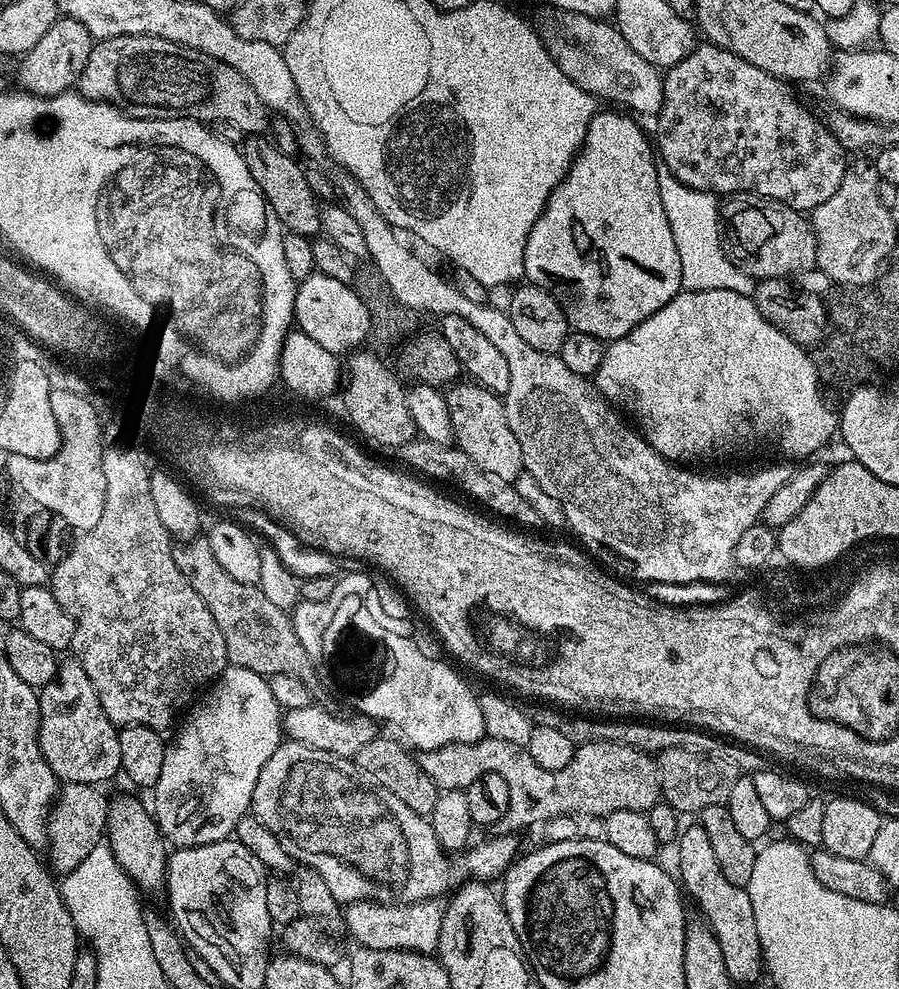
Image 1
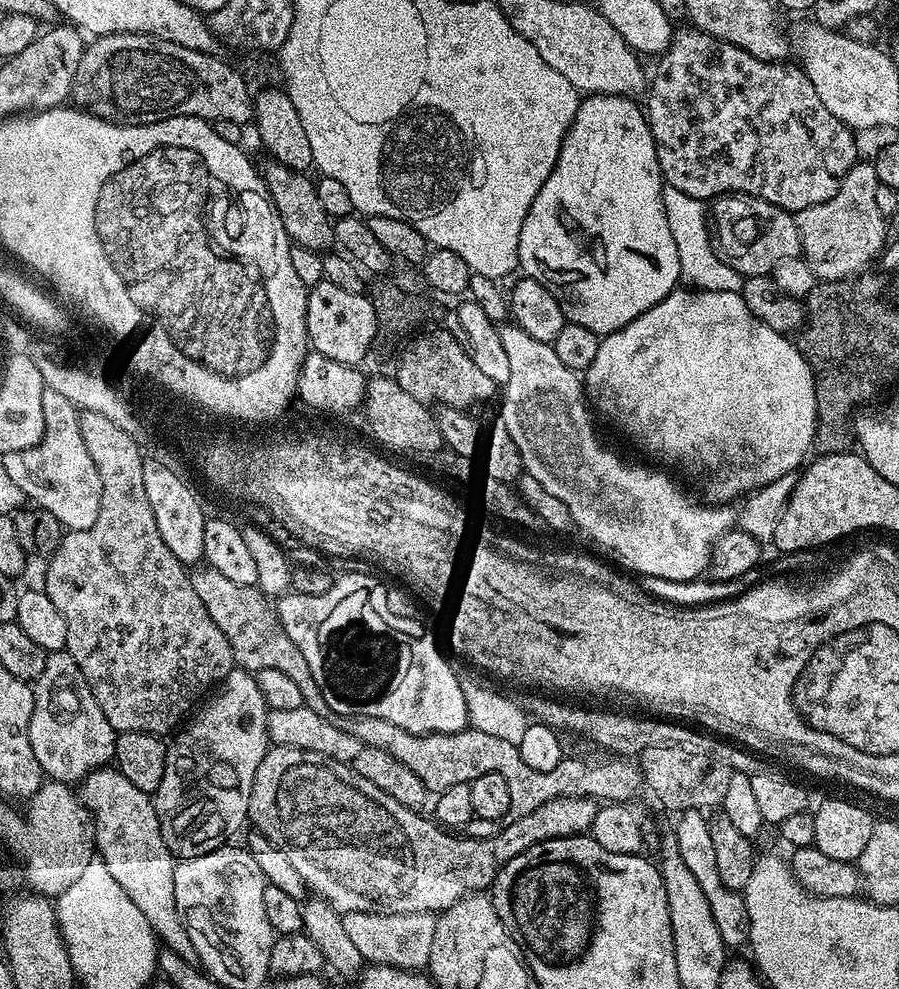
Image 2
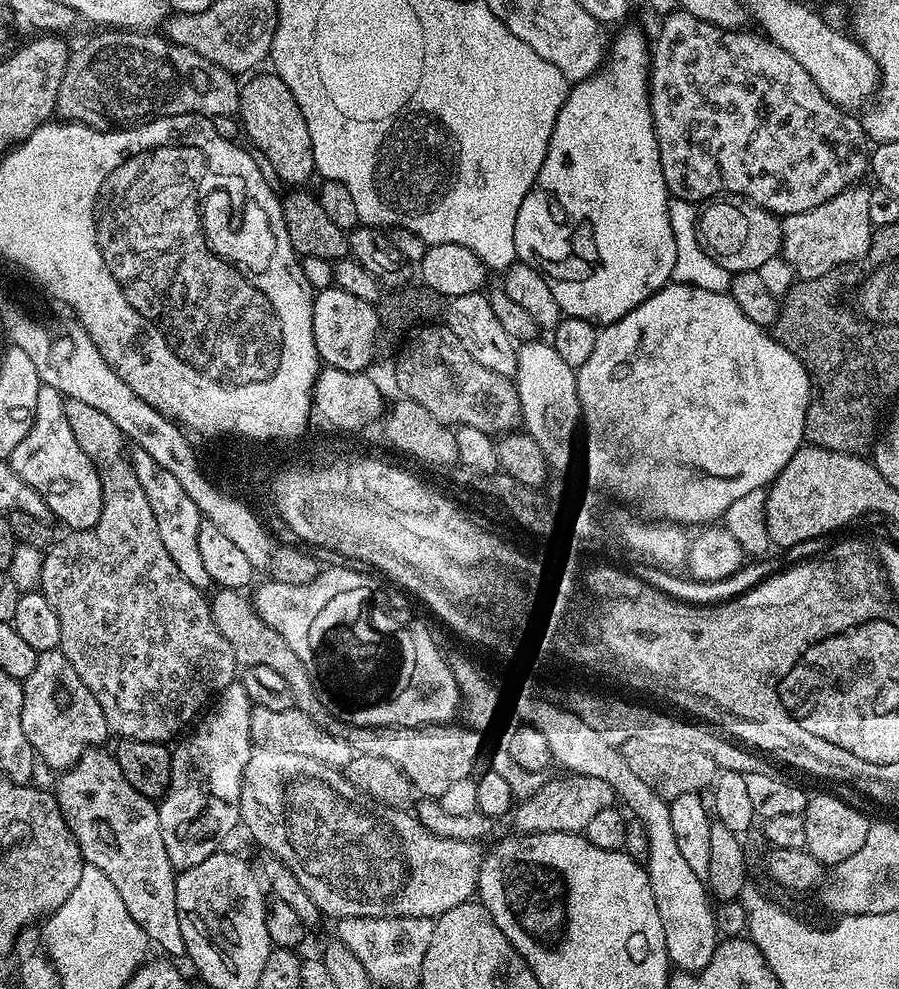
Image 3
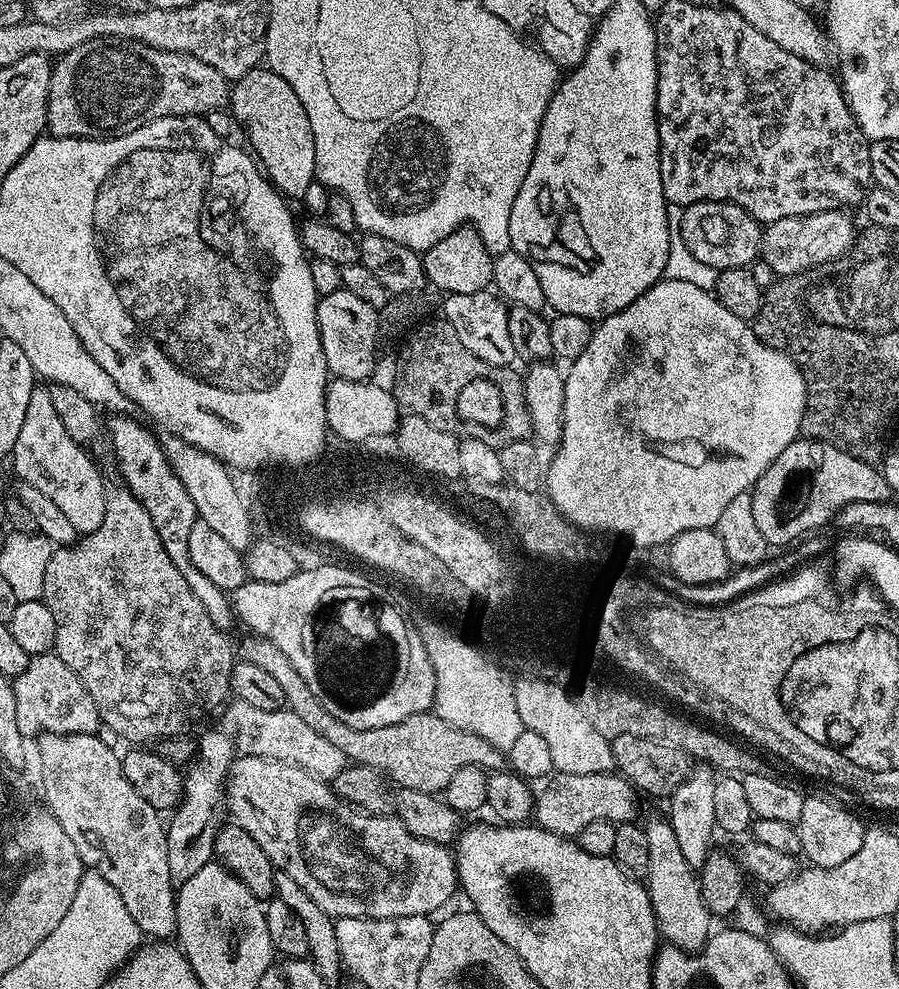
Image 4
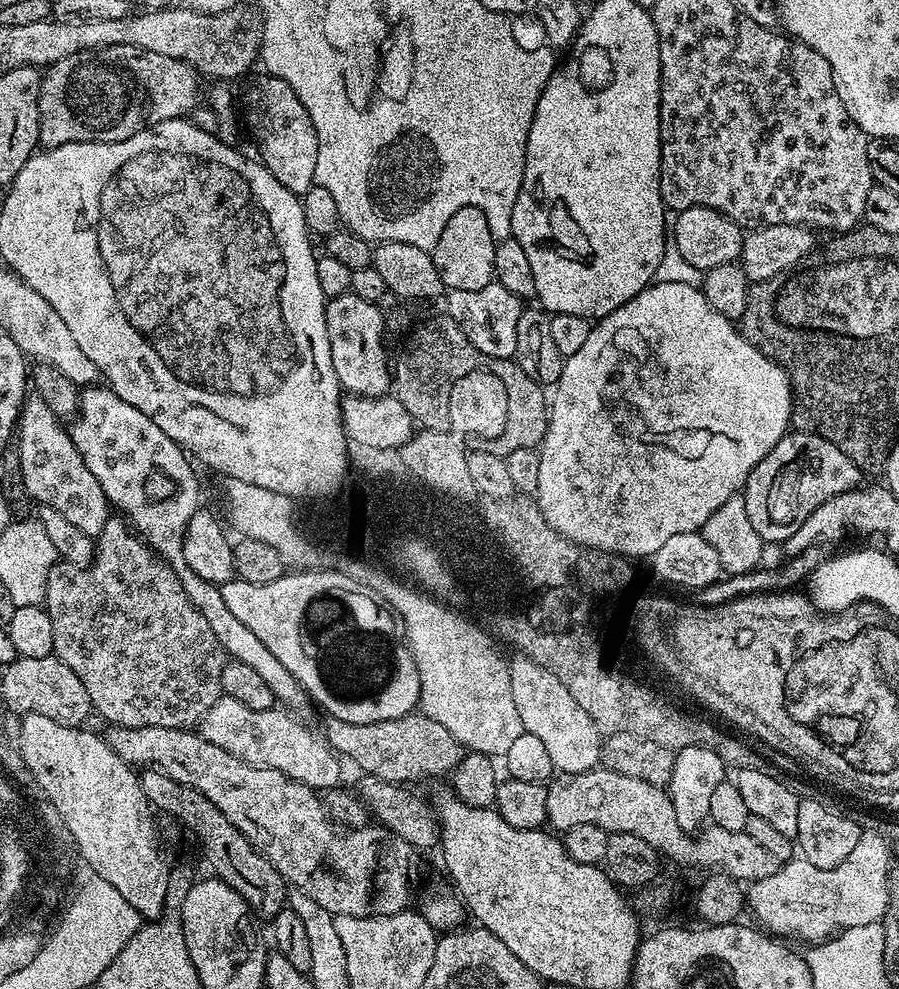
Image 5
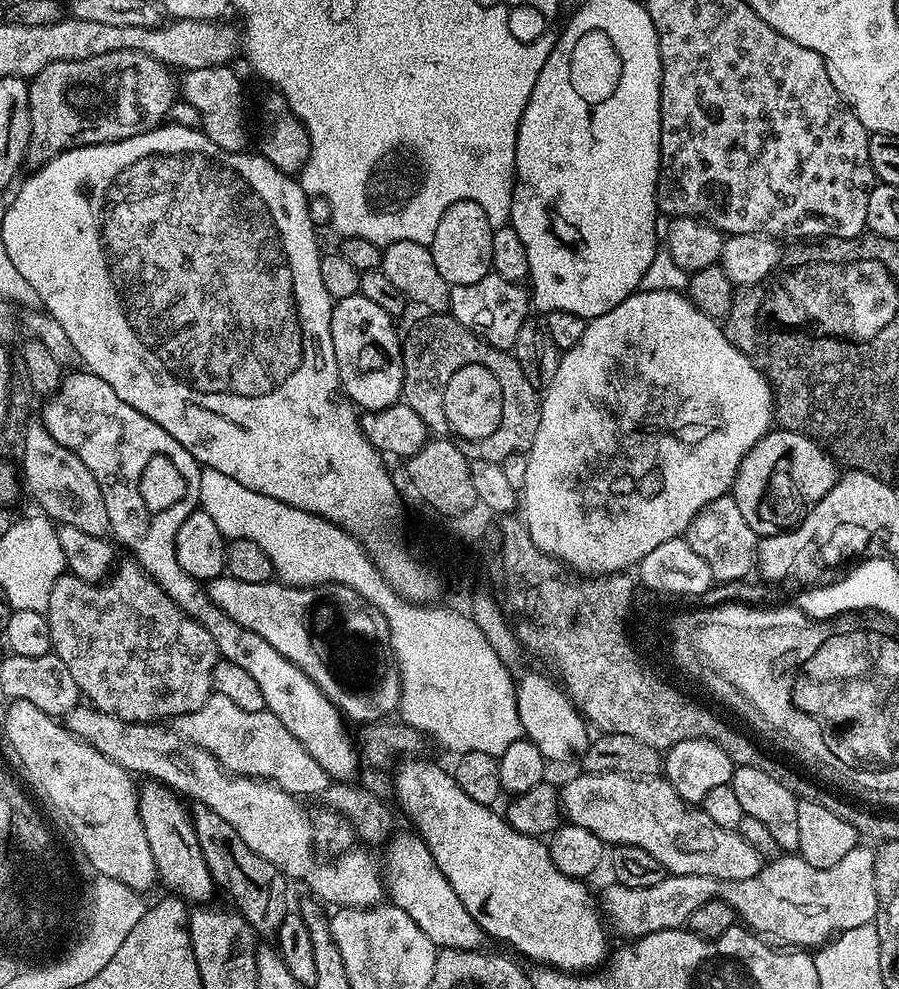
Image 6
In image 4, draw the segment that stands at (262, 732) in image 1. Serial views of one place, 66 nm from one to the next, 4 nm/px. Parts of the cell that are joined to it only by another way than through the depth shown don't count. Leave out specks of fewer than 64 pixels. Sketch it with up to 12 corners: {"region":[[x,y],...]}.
{"region":[[197,741],[166,824],[173,885],[211,863],[235,743]]}

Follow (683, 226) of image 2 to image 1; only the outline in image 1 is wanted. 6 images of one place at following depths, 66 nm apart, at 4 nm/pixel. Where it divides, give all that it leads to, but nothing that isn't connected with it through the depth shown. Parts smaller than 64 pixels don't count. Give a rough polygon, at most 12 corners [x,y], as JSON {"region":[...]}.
{"region":[[658,171],[681,289],[752,296],[726,251],[721,201]]}

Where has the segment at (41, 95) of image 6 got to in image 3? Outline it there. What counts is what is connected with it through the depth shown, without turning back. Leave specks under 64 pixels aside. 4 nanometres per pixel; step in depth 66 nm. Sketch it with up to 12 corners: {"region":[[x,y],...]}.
{"region":[[160,34],[68,57],[61,121],[111,132],[237,111],[237,77]]}

